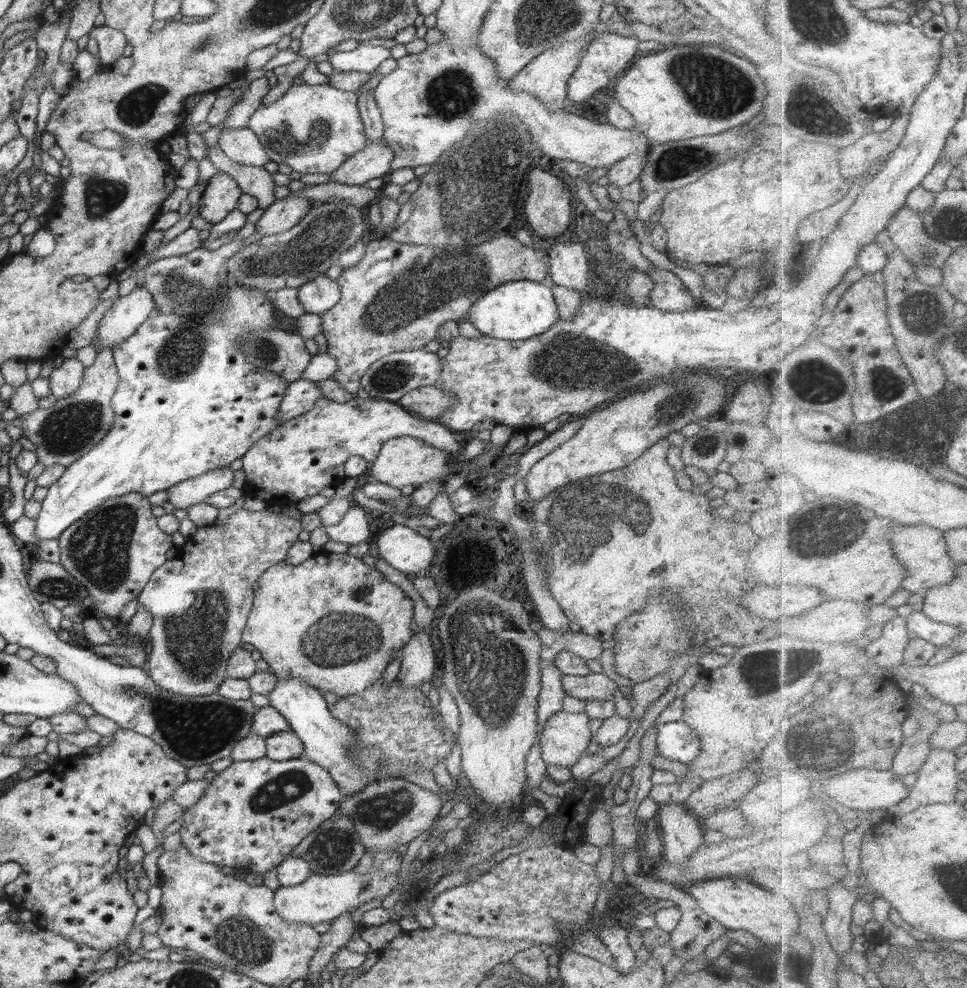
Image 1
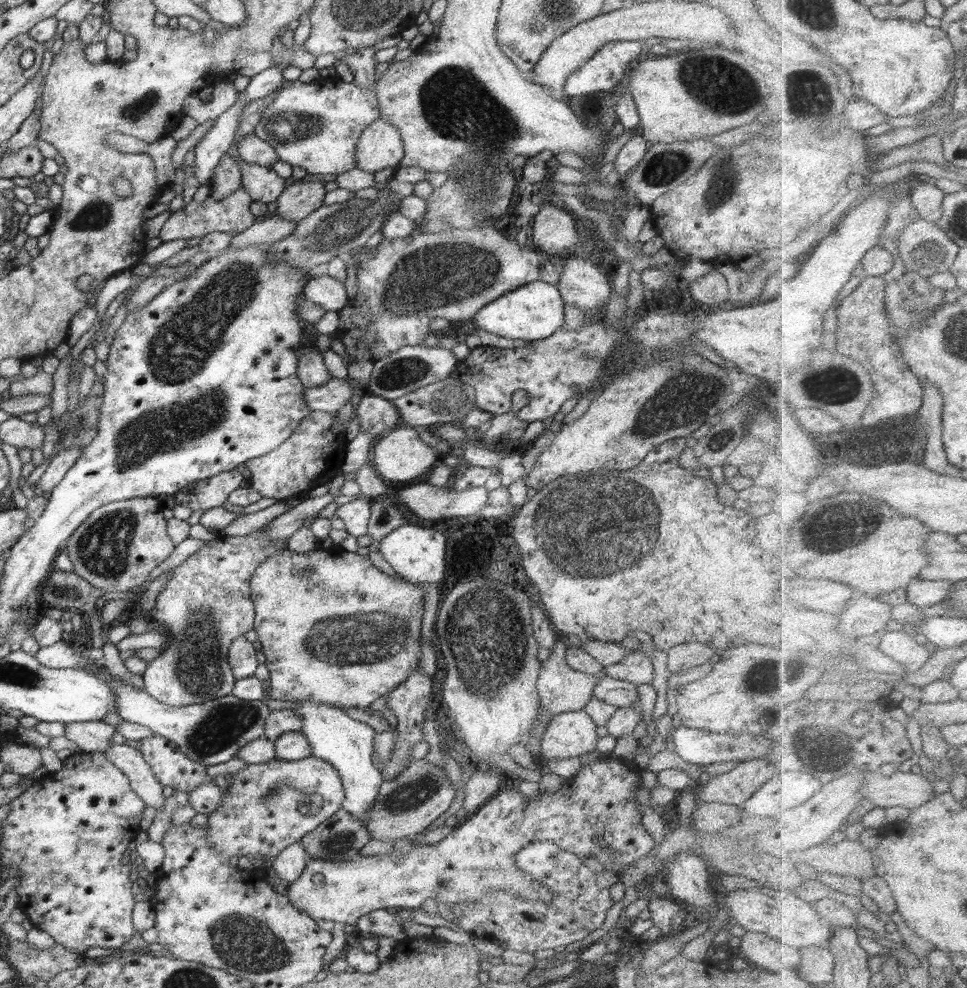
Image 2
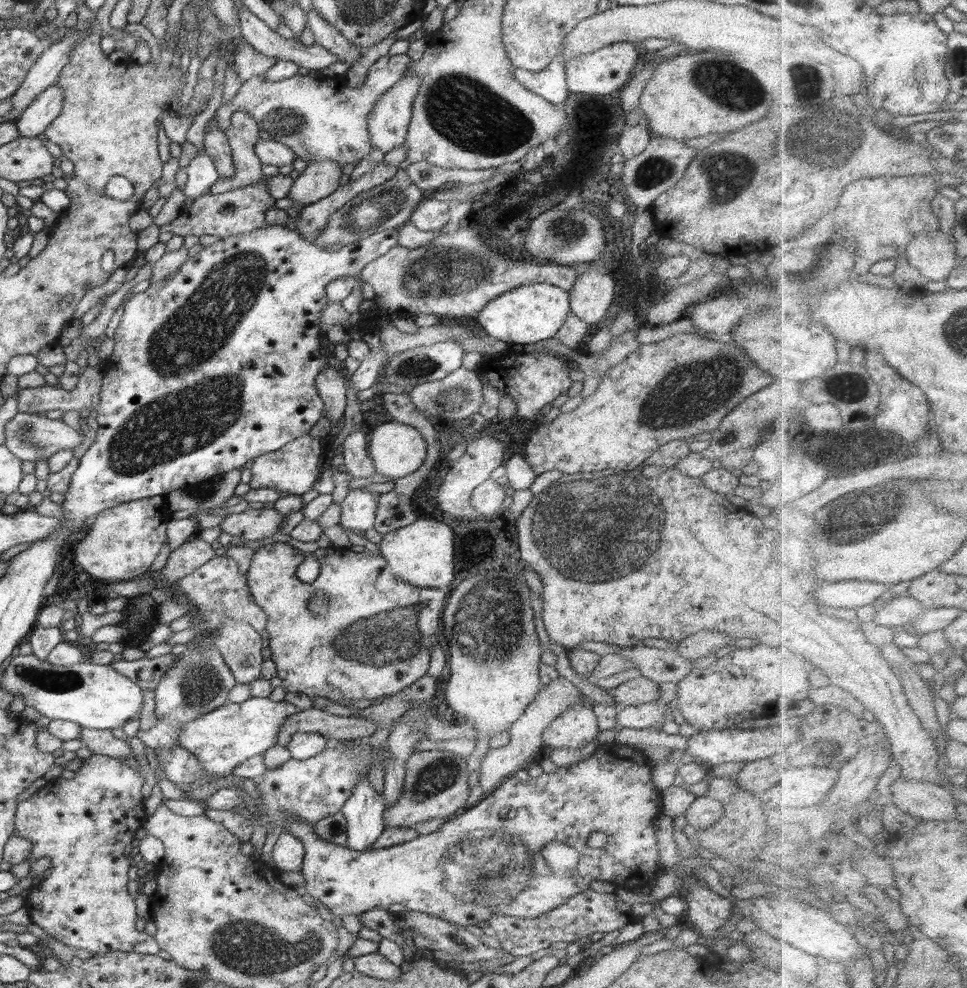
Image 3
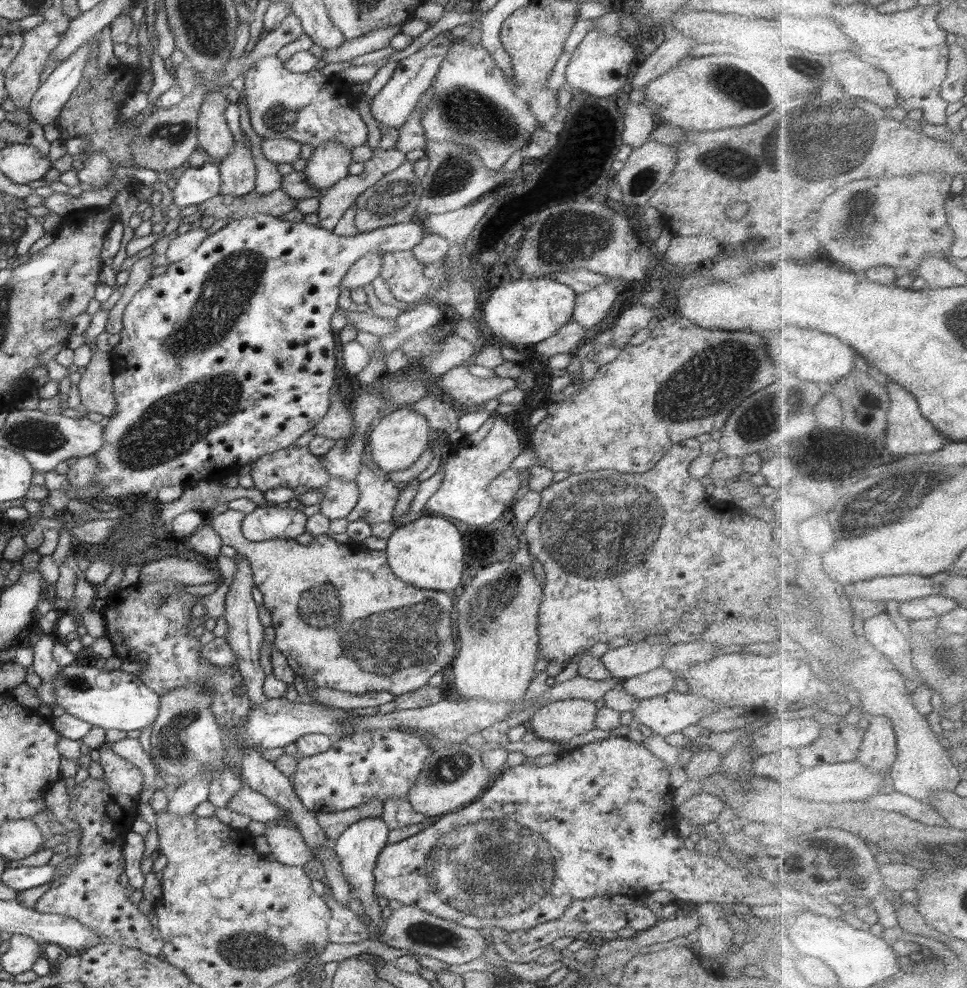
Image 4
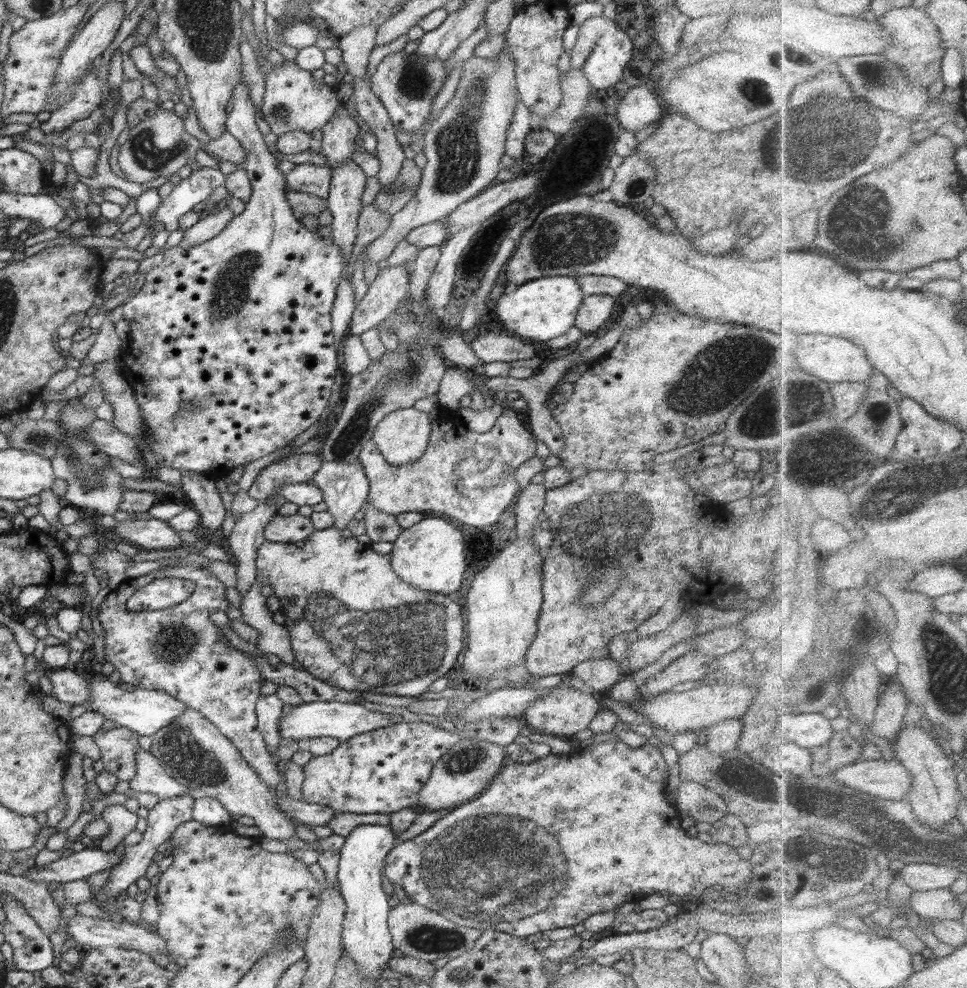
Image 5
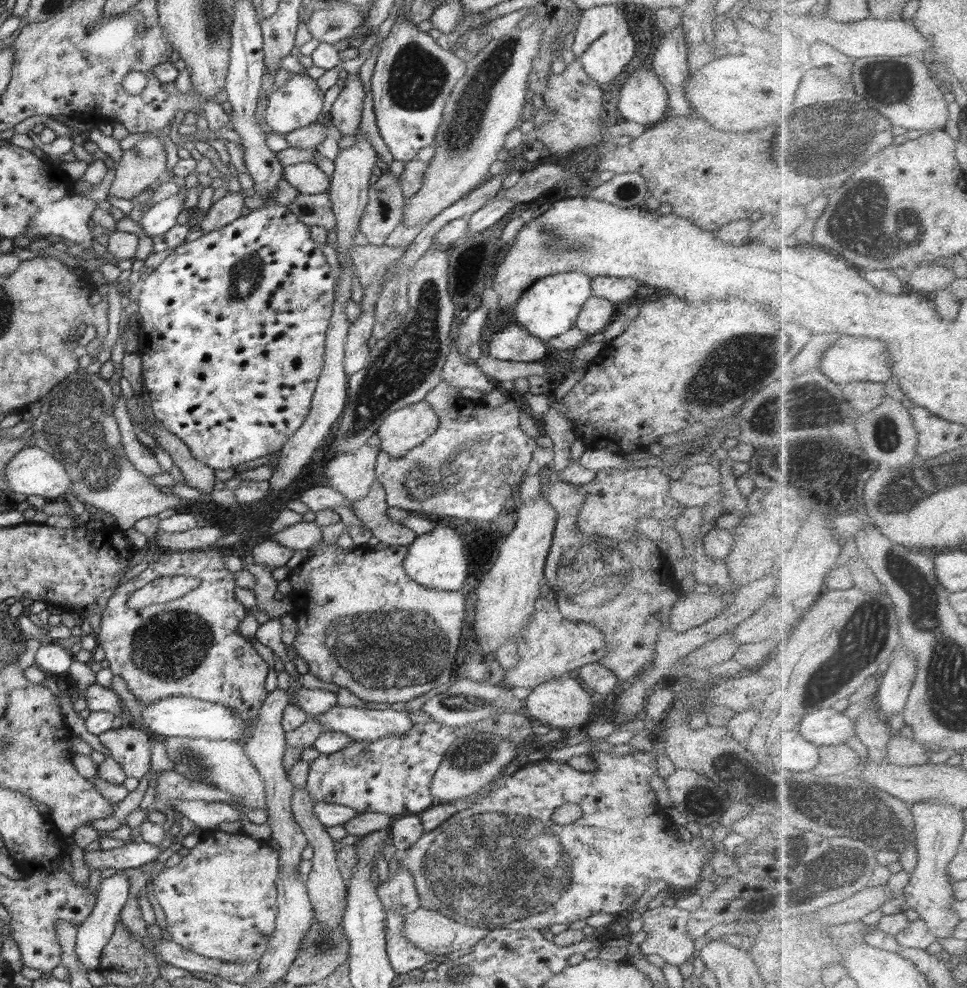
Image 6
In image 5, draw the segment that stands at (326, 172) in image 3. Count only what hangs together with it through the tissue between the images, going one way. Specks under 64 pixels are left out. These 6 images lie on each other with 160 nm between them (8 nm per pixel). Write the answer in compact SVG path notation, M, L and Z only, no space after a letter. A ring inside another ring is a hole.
M345 105L321 130L323 136L317 151L326 157L331 170L354 156L354 139L360 128L356 120L349 116Z

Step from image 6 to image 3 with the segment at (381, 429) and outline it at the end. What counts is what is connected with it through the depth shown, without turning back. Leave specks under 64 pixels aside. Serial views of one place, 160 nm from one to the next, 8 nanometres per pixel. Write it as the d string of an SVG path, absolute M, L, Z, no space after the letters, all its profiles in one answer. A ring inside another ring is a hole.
M388 421L376 426L367 435L367 451L377 473L394 479L409 479L424 465L428 453L427 442L422 433L406 421Z

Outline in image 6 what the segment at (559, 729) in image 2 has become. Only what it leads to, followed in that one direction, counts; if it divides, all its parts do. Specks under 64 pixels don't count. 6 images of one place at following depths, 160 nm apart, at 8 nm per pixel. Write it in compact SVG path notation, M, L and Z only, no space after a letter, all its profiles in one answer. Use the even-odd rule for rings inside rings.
M573 675L556 677L548 682L535 686L532 692L525 698L525 708L527 715L533 720L542 722L544 726L550 728L570 728L573 732L583 730L592 712L592 693L587 692L576 681Z

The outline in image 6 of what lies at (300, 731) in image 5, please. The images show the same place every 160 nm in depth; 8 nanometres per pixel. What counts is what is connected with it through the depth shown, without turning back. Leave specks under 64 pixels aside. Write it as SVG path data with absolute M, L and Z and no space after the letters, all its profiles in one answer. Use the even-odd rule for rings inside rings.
M336 705L328 712L309 717L321 722L326 731L343 732L356 742L376 743L390 735L401 737L414 726L406 711L391 708L376 710Z

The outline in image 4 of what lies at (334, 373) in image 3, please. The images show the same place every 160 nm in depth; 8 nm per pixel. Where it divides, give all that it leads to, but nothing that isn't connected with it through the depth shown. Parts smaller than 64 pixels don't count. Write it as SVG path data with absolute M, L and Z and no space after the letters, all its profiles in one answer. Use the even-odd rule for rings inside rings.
M337 387L332 388L329 409L313 430L318 436L325 436L332 440L346 440L353 434L355 424L350 408L342 402L342 396L338 392Z

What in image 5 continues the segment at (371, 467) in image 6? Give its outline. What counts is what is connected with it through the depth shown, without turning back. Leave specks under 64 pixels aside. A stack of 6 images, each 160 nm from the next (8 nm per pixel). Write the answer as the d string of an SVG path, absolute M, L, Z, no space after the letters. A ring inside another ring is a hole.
M358 459L350 463L334 463L322 460L318 473L310 483L322 491L326 511L334 517L332 528L336 528L338 531L344 530L356 514L363 509L370 492L370 482L364 475L364 469L362 469Z

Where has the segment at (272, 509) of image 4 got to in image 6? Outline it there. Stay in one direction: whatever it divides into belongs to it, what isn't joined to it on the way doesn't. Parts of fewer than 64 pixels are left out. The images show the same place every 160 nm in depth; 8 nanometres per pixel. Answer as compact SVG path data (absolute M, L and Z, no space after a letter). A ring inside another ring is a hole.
M300 522L296 526L288 526L274 534L273 542L281 546L296 550L309 551L316 544L323 541L321 528L312 522Z

